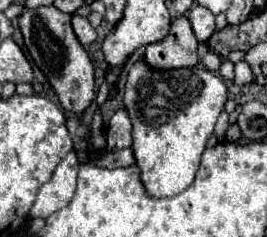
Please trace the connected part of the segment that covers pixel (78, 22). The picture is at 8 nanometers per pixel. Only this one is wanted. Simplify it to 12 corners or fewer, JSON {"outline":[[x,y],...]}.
{"outline":[[73,16],[73,30],[83,46],[97,40],[87,18]]}

